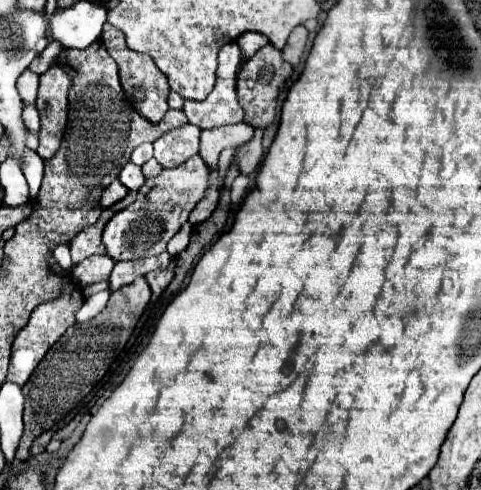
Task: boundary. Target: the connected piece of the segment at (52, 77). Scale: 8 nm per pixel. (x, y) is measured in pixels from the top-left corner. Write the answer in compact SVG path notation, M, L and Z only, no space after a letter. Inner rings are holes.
M52 66L40 76L36 108L40 112L40 146L38 154L48 160L58 148L68 118L68 90L72 88L70 76L60 68Z

